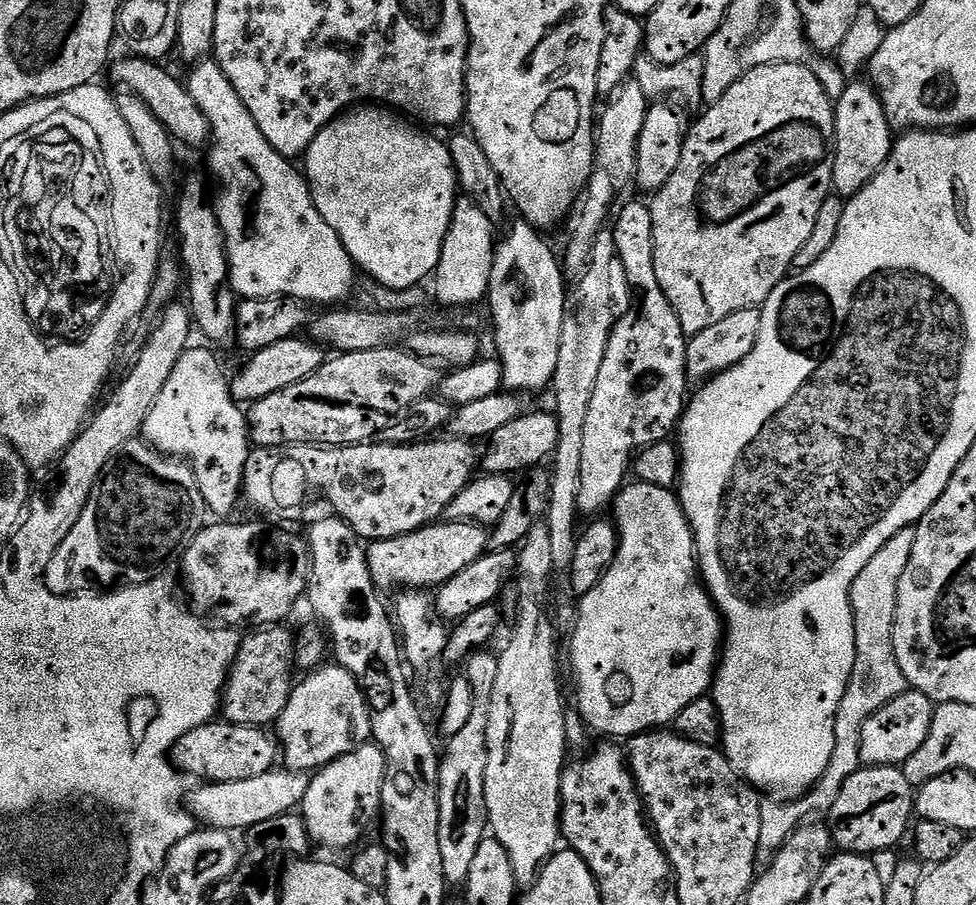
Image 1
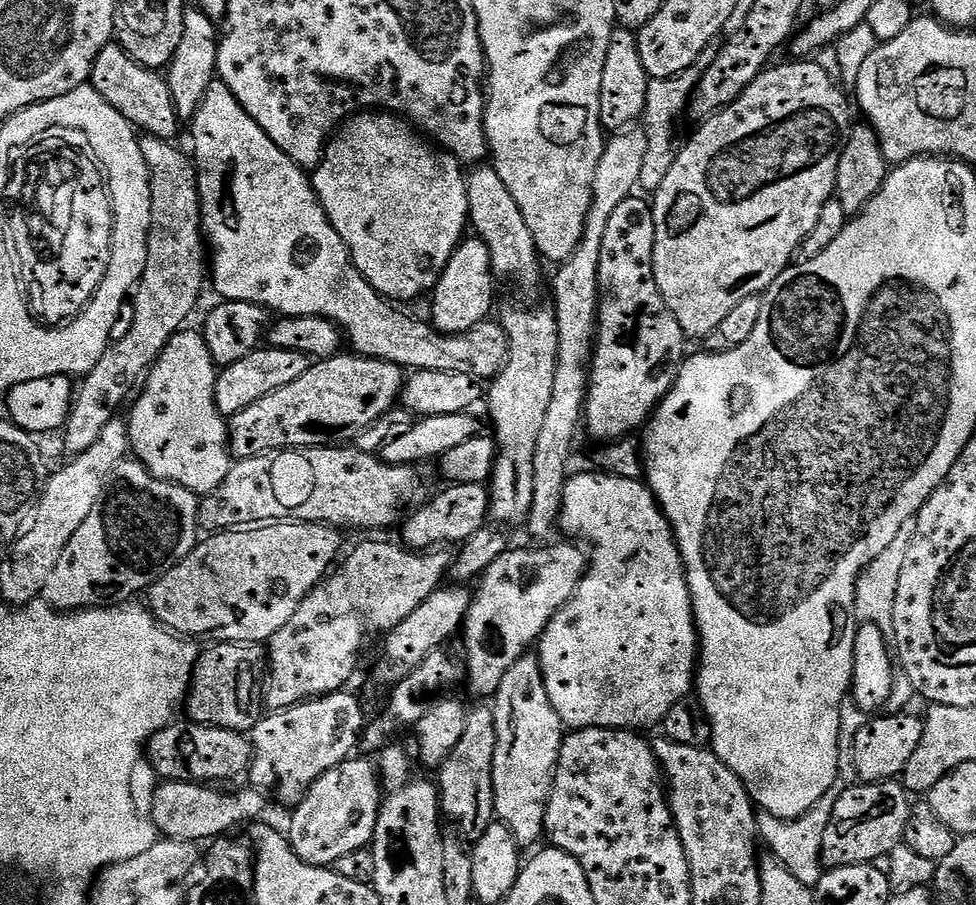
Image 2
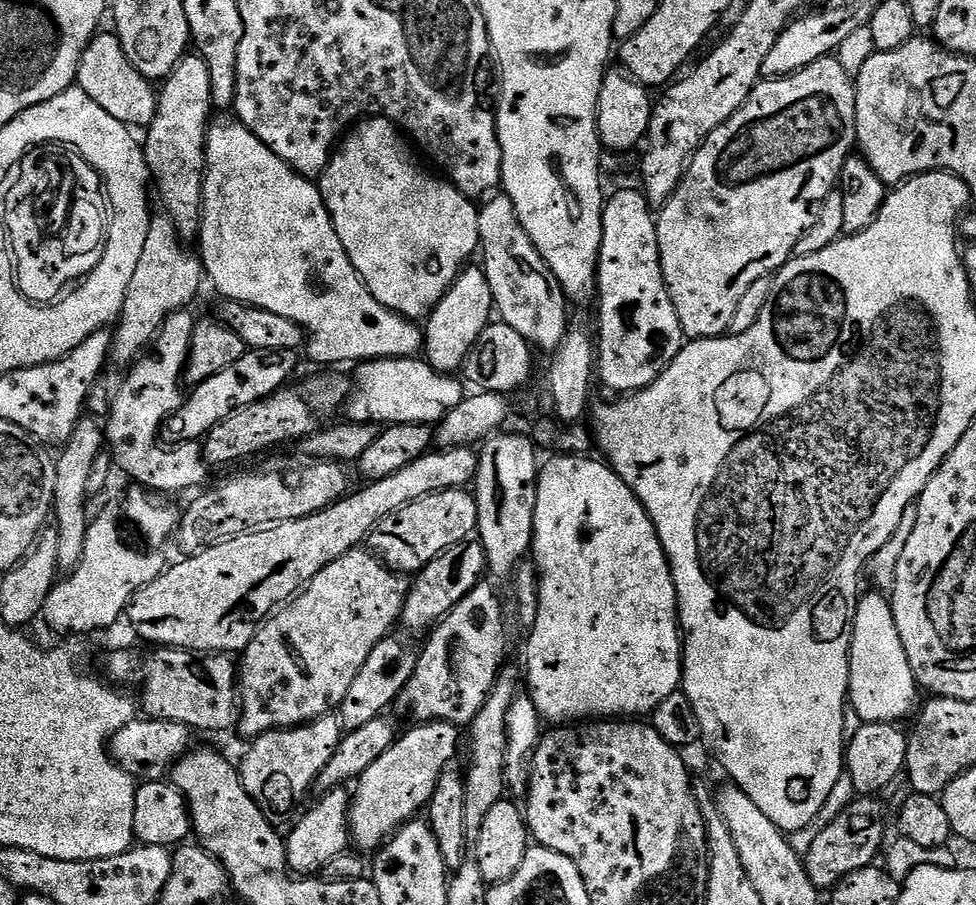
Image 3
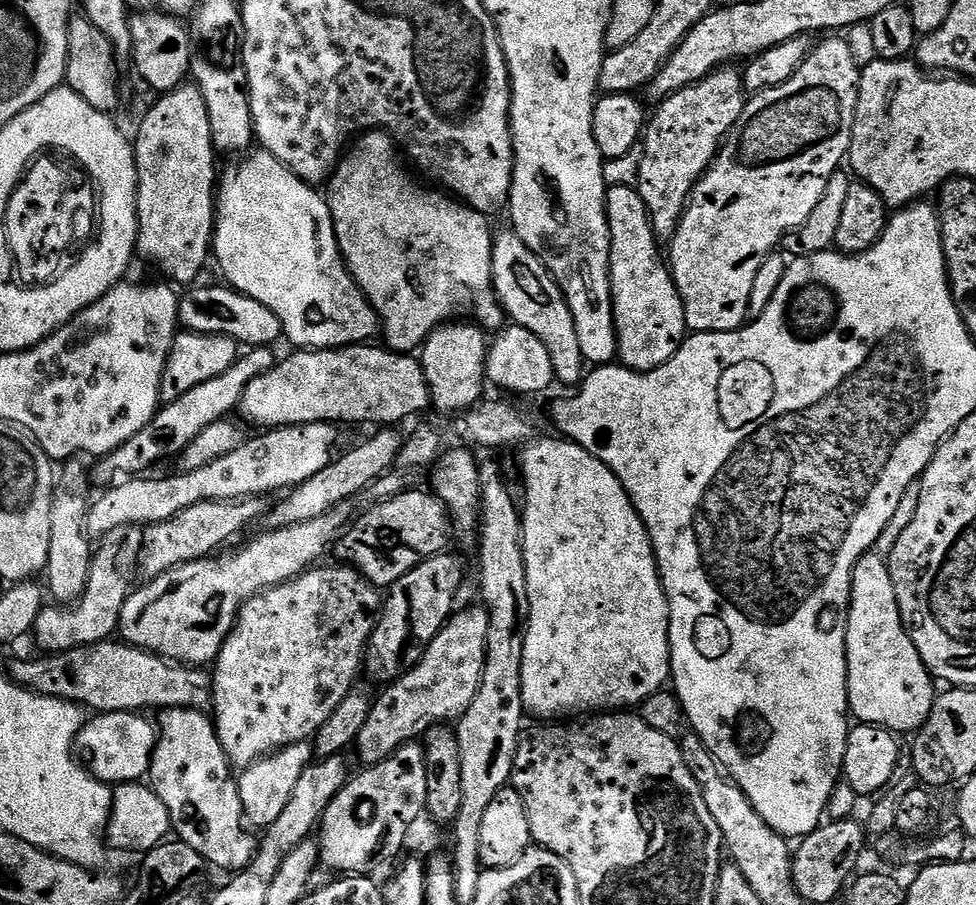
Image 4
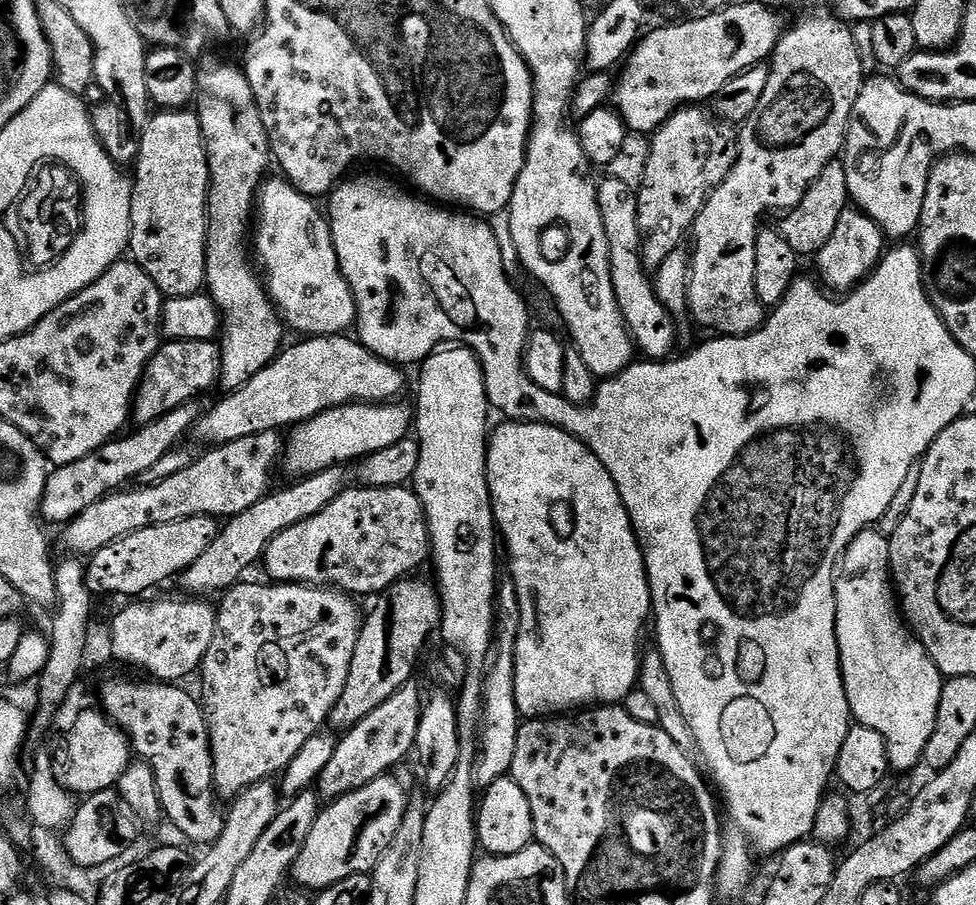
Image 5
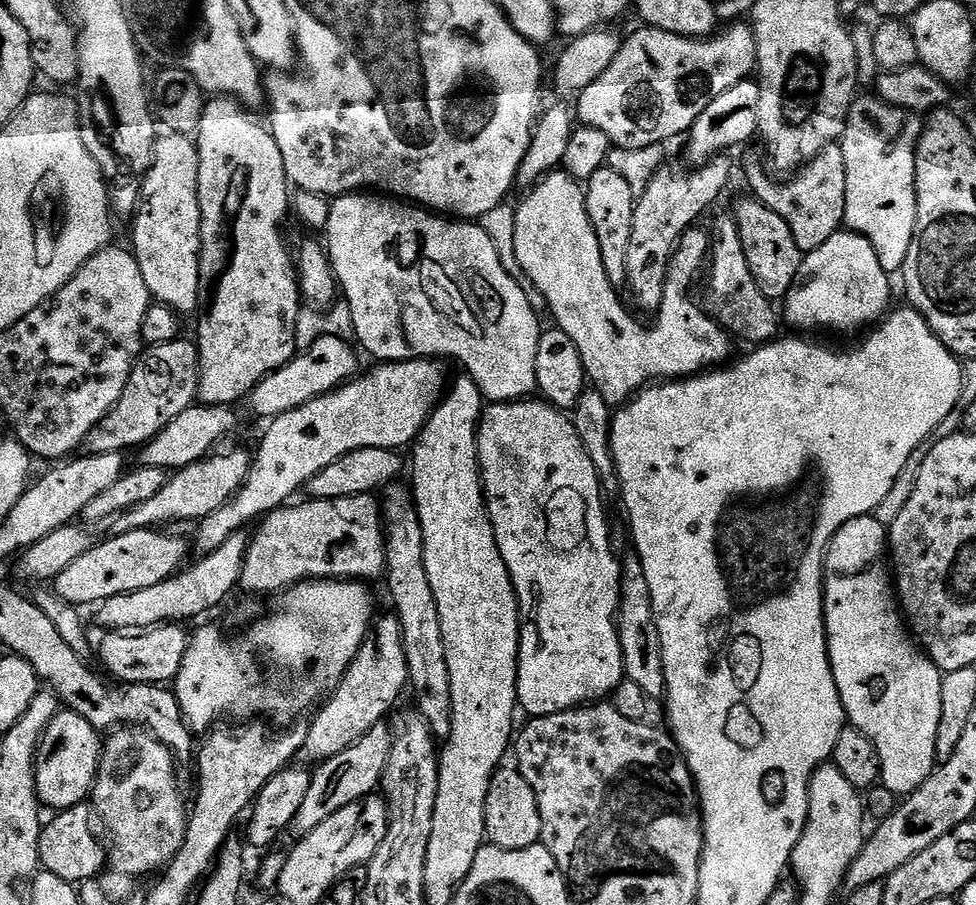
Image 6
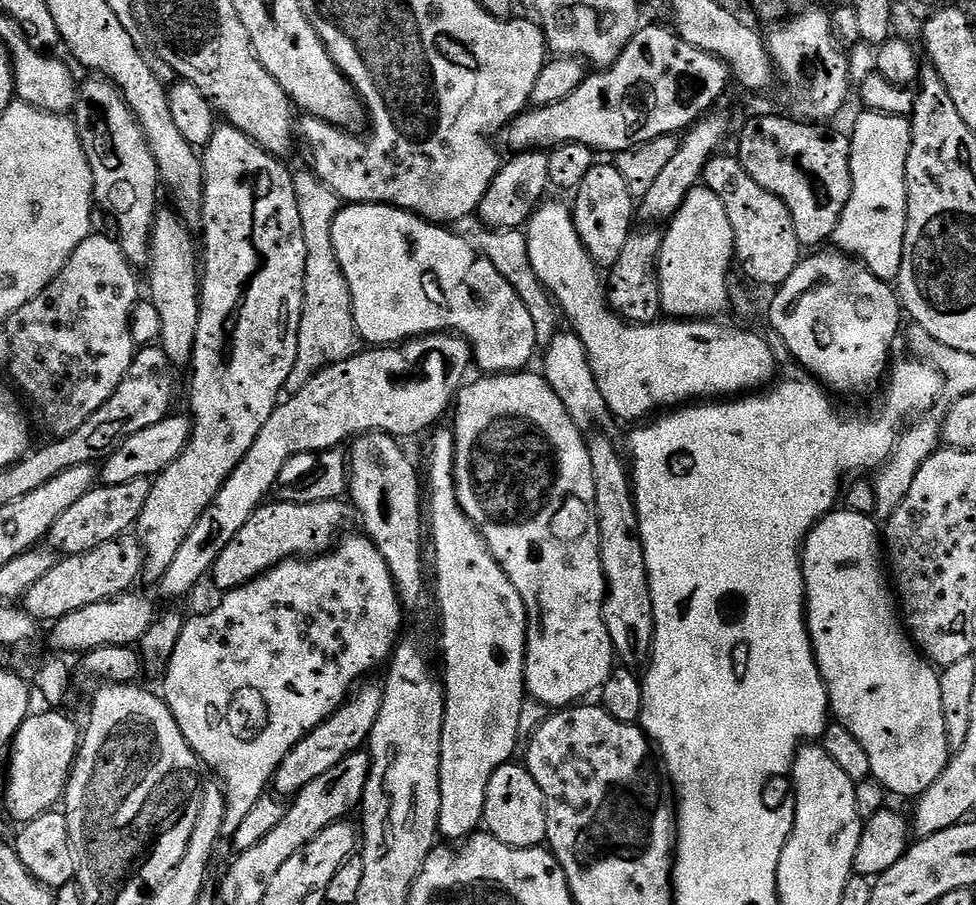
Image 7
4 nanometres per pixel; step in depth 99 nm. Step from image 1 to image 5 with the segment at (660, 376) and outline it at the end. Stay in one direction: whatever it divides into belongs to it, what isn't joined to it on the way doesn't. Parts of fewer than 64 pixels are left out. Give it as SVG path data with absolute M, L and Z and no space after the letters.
M613 179L602 180L599 181L596 197L598 210L602 214L602 226L606 230L610 278L620 313L624 316L624 325L632 335L633 345L638 349L639 355L640 352L644 355L641 357L652 362L663 362L673 355L672 347L676 344L677 321L660 301L657 285L642 262L637 189Z

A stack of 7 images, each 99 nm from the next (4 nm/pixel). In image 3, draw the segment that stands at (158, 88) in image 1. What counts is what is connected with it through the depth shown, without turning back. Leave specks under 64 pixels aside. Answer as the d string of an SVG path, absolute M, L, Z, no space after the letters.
M101 30L93 36L80 59L76 84L90 94L90 98L94 98L94 102L98 102L98 106L110 114L110 118L118 118L118 122L129 126L147 126L156 117L157 89L153 81L147 80L132 65L130 58L126 58L126 50L122 50L115 31Z

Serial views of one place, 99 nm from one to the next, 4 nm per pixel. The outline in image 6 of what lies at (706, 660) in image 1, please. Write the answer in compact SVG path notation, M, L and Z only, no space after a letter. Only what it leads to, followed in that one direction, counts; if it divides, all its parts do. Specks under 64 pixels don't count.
M525 398L522 400L514 400L507 404L489 403L481 415L480 433L478 434L476 441L478 442L478 454L480 455L480 483L484 488L484 505L488 508L488 517L492 519L494 534L496 535L496 541L498 542L498 550L502 554L502 558L508 567L508 573L510 574L512 585L516 591L516 599L520 601L520 661L518 661L518 678L516 679L516 698L519 707L523 709L523 711L525 708L525 710L529 712L527 715L535 718L537 716L558 714L559 712L570 710L571 708L587 706L593 702L600 702L605 698L611 697L612 691L614 691L626 678L624 674L624 663L622 662L622 642L618 638L618 630L616 629L616 614L620 611L620 566L622 562L618 556L616 558L616 552L612 549L612 532L608 529L608 512L604 509L603 498L605 499L605 497L602 495L598 474L594 470L594 462L590 462L590 454L586 454L586 450L582 446L582 438L578 438L578 434L574 430L571 419L569 419L561 409L552 407L551 404L540 398Z

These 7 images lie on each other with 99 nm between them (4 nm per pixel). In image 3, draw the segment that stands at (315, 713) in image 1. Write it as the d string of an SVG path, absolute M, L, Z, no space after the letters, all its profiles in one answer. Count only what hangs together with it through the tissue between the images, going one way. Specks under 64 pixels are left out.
M329 714L311 720L309 724L300 724L296 728L275 728L272 732L255 737L249 743L252 745L249 746L244 761L239 761L238 764L240 781L242 786L246 786L246 794L250 794L250 798L254 798L254 802L258 802L258 806L268 813L269 817L290 815L307 798L308 791L313 791L318 774L322 774L326 762L334 758L334 750L338 750L345 731L345 721L339 715Z

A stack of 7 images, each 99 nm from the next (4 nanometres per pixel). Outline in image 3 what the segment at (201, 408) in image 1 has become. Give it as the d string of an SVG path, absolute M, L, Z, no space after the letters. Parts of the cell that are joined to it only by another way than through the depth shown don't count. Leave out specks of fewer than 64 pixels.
M181 310L179 312L172 313L171 316L166 318L166 322L161 326L160 333L156 335L154 341L154 349L156 348L156 353L154 353L153 356L151 356L151 354L145 355L143 358L137 360L135 364L131 365L130 371L127 373L129 376L125 378L124 385L121 386L120 393L117 394L116 401L114 401L112 404L112 413L110 413L109 416L106 416L106 440L110 445L110 452L112 448L113 454L116 455L117 466L120 467L126 475L133 476L133 478L136 479L133 481L135 481L139 487L145 490L151 490L156 494L168 494L164 492L184 492L187 490L187 488L196 488L200 483L203 482L204 479L207 478L208 471L210 471L210 465L208 461L204 459L204 453L199 443L177 444L175 446L161 446L158 443L160 425L163 424L165 416L177 412L180 409L180 405L182 403L182 392L180 396L180 380L182 384L182 377L185 375L186 365L188 362L188 351L192 345L192 335L194 334L194 326L196 325L197 321L197 317L195 315L191 316L190 313L191 311Z

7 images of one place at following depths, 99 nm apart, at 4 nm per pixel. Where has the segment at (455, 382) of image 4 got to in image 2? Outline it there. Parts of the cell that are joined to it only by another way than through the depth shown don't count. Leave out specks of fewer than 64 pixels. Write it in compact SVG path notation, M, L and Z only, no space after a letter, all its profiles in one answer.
M479 238L461 240L456 253L448 259L448 265L436 287L430 293L432 316L430 323L439 332L453 336L485 323L489 319L488 311L492 308L492 259L490 250Z

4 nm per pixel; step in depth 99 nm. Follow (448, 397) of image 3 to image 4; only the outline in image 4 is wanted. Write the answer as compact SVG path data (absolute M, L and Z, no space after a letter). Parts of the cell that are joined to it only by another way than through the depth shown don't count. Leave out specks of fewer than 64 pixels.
M365 342L345 348L293 351L293 356L283 357L269 372L250 382L240 399L239 419L248 426L257 424L260 430L310 422L396 426L399 420L408 420L427 409L428 383L419 359L372 346Z

